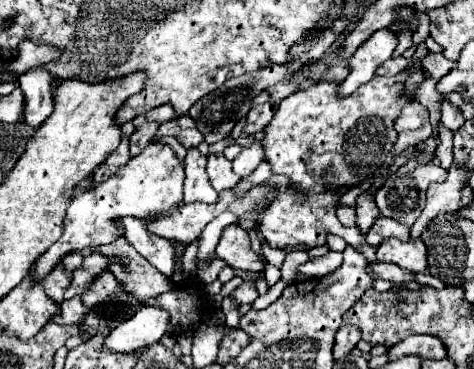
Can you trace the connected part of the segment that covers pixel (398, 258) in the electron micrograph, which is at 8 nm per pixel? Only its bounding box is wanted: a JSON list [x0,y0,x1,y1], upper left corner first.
[377,238,427,272]

